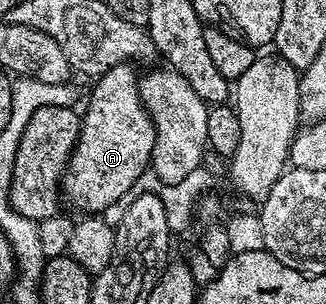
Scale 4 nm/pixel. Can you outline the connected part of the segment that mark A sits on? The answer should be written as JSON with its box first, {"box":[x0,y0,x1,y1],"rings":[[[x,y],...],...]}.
{"box":[60,63,156,213],"rings":[[[121,63],[116,65],[103,75],[97,76],[96,82],[98,83],[94,87],[94,92],[90,95],[90,104],[86,107],[86,112],[81,112],[80,118],[82,121],[82,128],[78,134],[78,140],[74,146],[74,152],[70,154],[70,160],[66,166],[66,171],[62,174],[62,190],[60,192],[61,198],[70,207],[75,207],[76,210],[82,211],[78,213],[101,213],[106,210],[108,205],[112,205],[114,201],[119,201],[120,197],[124,196],[124,193],[131,189],[135,184],[136,179],[140,177],[142,173],[148,170],[150,167],[150,158],[154,156],[154,146],[156,145],[156,129],[154,128],[154,122],[150,120],[150,114],[146,112],[146,106],[142,103],[142,98],[138,92],[138,84],[140,82],[139,72],[134,72],[135,69],[130,63]]]}

